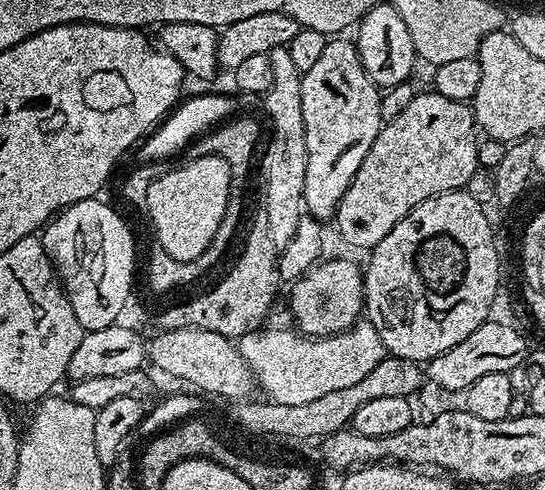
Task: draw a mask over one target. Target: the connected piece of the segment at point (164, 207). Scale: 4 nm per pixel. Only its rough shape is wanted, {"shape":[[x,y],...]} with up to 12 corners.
{"shape":[[218,154],[162,172],[146,206],[156,242],[194,261],[217,236],[231,169]]}

